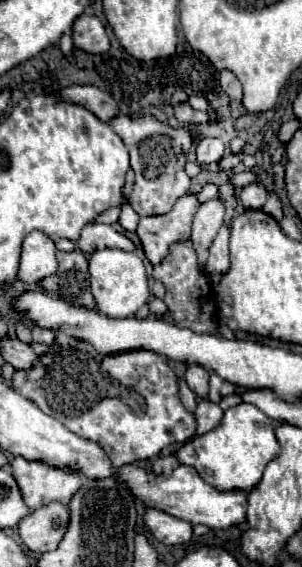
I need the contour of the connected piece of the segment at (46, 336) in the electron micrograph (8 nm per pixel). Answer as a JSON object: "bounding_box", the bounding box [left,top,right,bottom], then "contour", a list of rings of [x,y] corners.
{"bounding_box":[32,326,56,346],"contour":[[[34,326],[34,328],[32,328],[32,338],[34,338],[34,342],[42,342],[42,344],[48,344],[48,346],[50,346],[50,344],[54,342],[54,338],[56,338],[56,332]]]}

